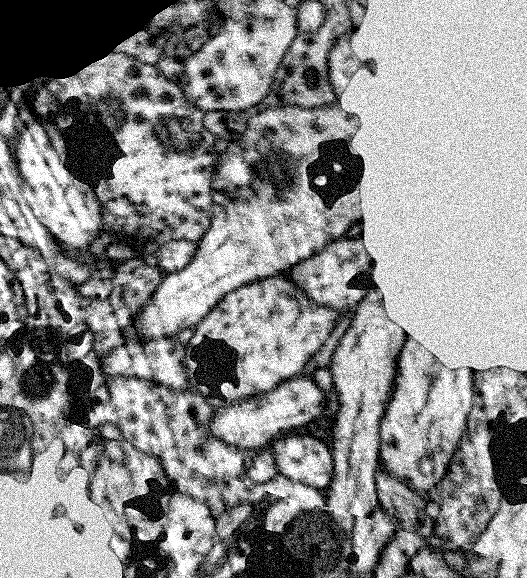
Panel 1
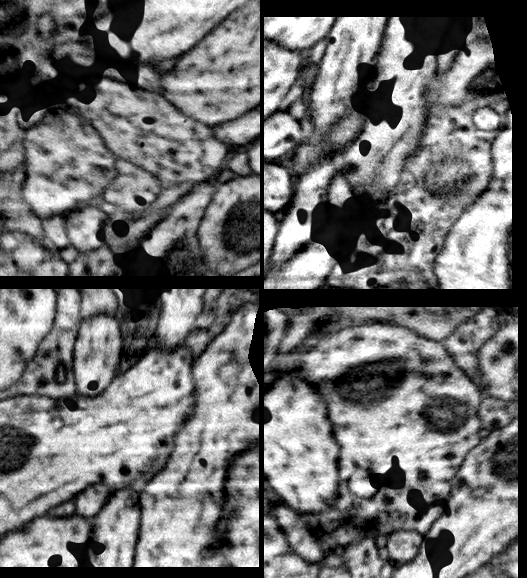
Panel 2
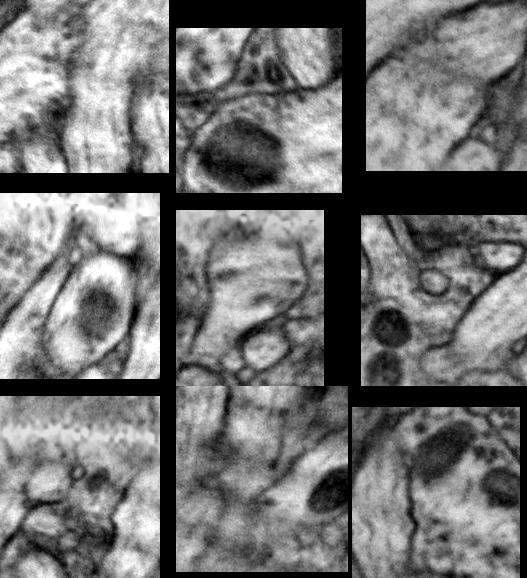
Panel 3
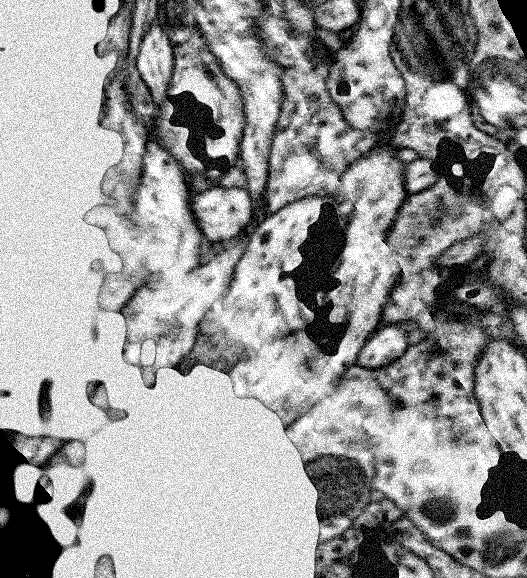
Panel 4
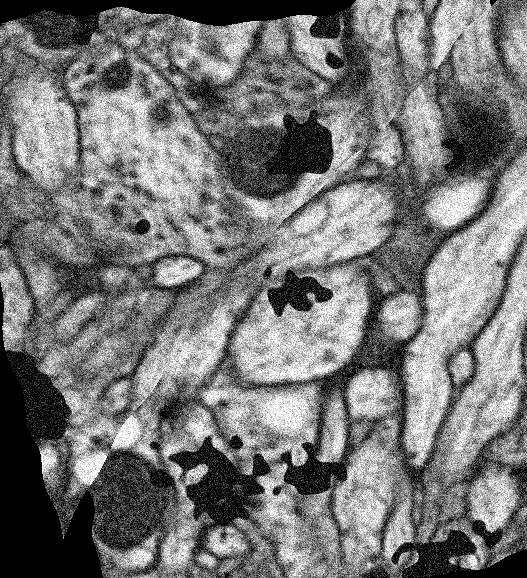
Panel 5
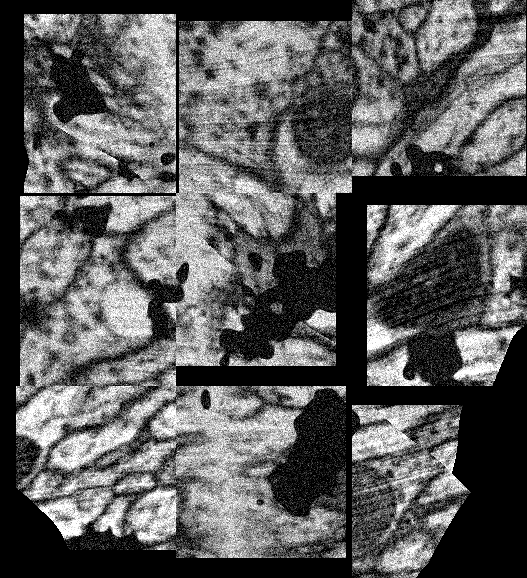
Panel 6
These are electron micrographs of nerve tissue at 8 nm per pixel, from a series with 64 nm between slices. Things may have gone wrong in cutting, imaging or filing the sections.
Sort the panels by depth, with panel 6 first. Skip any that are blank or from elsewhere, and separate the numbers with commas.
6, 5, 4, 3, 2, 1

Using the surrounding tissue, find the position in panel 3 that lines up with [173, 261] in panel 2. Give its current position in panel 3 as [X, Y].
[26, 360]

